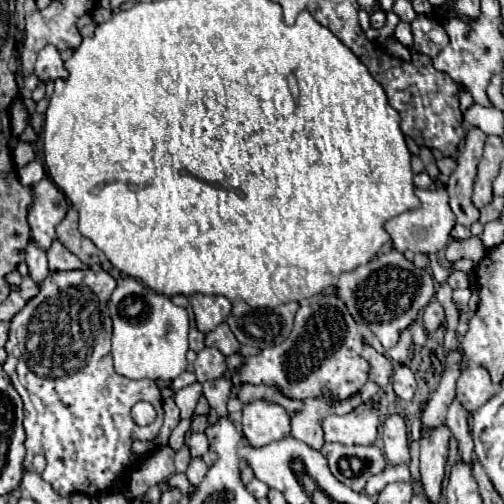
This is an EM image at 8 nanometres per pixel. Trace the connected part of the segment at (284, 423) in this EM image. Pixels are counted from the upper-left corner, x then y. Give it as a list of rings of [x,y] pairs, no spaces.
[[[264,400],[246,404],[240,424],[244,438],[254,448],[284,440],[290,434],[290,416],[284,412],[284,408],[280,408],[278,404],[268,404]]]

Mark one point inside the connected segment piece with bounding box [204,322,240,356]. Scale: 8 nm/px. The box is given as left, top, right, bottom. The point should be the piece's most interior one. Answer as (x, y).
(221, 337)

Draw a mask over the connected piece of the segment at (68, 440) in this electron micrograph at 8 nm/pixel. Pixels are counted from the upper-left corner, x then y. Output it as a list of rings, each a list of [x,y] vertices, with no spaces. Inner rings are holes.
[[[82,268],[70,272],[50,272],[48,278],[40,284],[40,292],[28,300],[28,304],[10,322],[10,332],[18,340],[12,350],[18,360],[16,374],[20,384],[28,390],[32,404],[38,408],[38,414],[24,414],[24,468],[34,472],[32,458],[42,454],[46,458],[46,468],[40,476],[54,488],[54,492],[64,498],[74,492],[100,496],[108,490],[122,490],[126,466],[132,462],[130,444],[134,440],[152,440],[162,426],[162,398],[156,382],[130,380],[116,374],[112,368],[112,322],[108,316],[108,300],[114,288],[116,280],[104,270]],[[140,400],[150,402],[158,414],[158,418],[148,426],[138,426],[130,416],[132,406]]]

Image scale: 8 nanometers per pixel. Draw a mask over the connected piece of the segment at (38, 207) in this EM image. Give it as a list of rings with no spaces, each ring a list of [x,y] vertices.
[[[42,178],[34,188],[34,202],[28,208],[32,240],[38,248],[48,250],[56,240],[56,226],[68,212],[68,200],[54,182]]]

